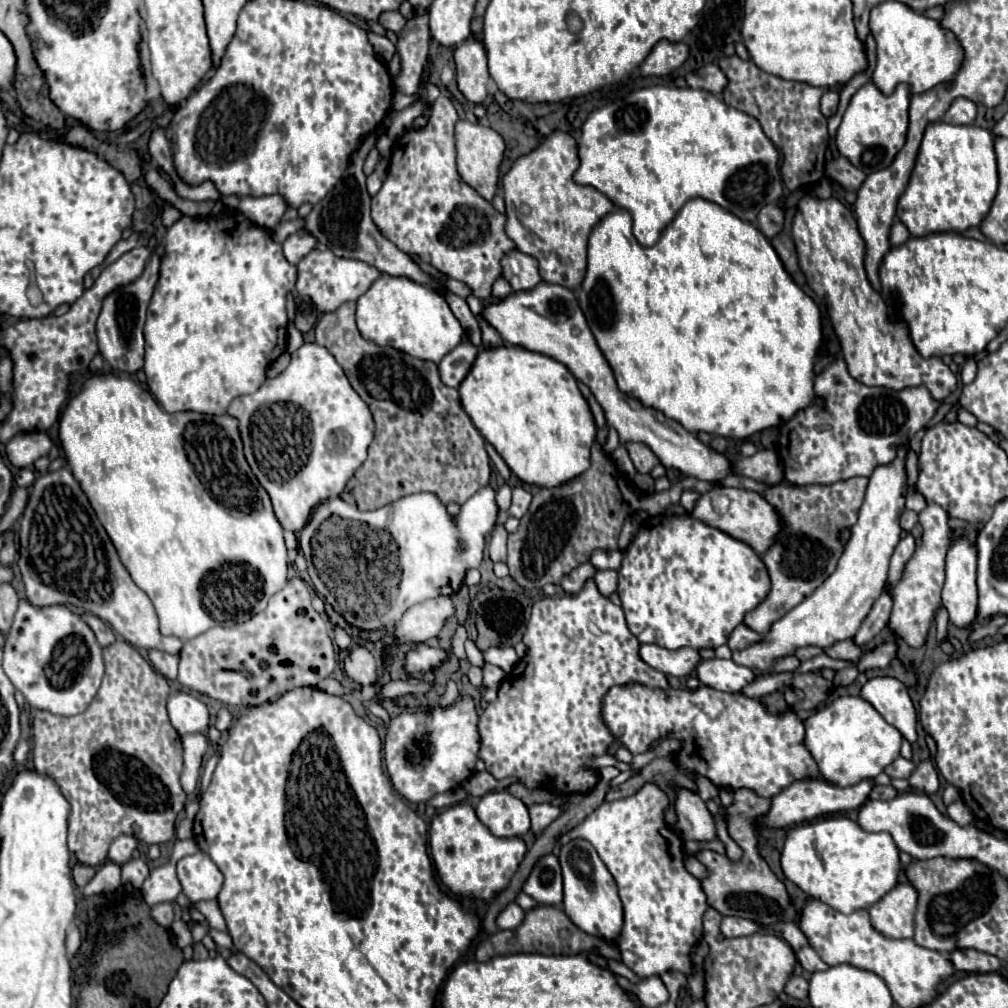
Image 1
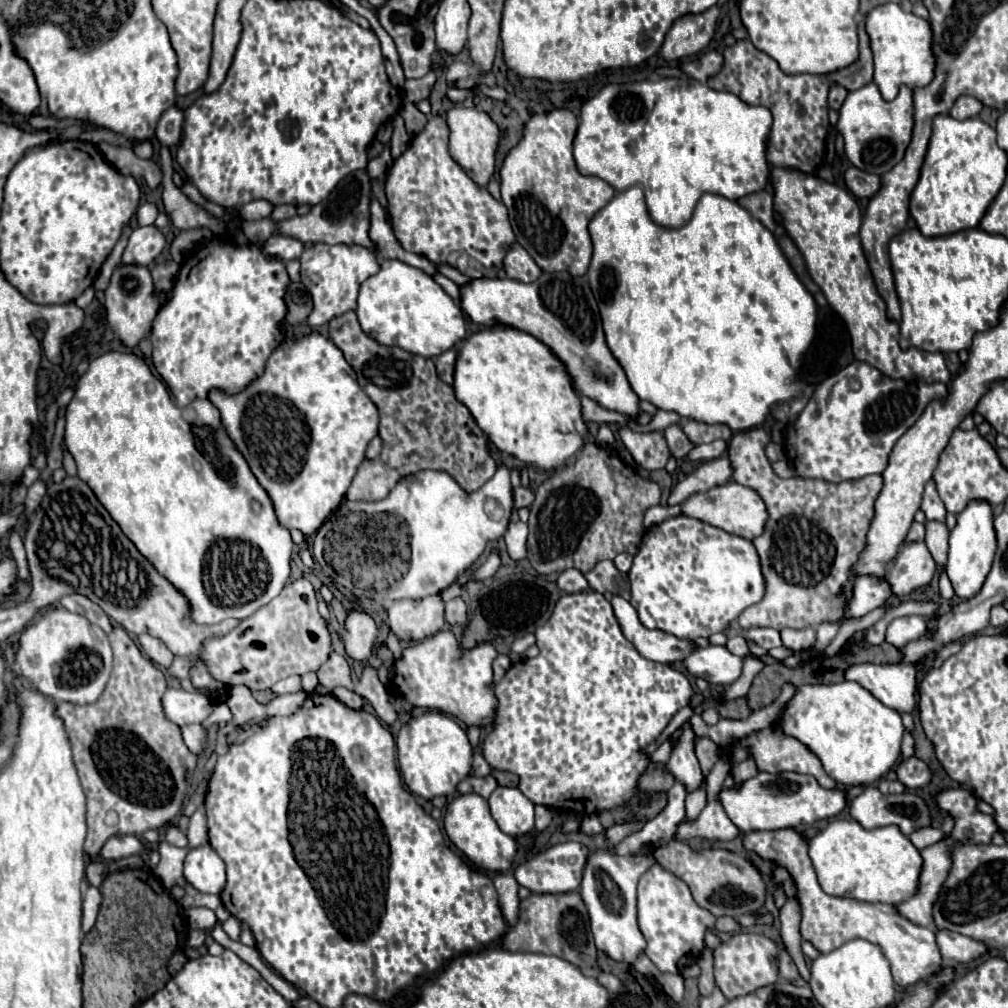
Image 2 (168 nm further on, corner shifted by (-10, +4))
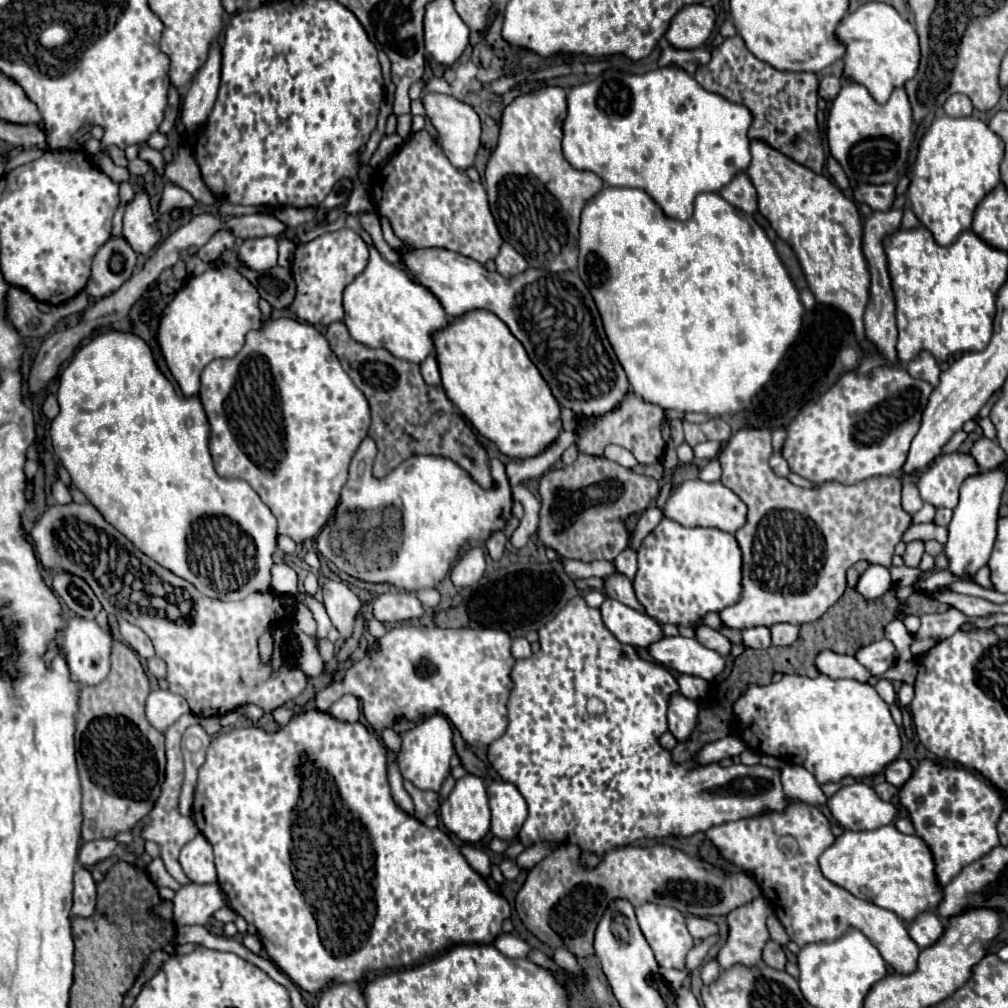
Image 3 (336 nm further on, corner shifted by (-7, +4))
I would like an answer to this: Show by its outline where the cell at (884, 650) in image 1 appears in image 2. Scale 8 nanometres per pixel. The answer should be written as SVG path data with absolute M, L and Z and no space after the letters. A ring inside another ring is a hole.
M911 615L911 617L897 617L889 623L887 627L887 637L885 641L891 643L893 647L901 649L911 641L917 641L923 637L925 631L925 619L919 615Z

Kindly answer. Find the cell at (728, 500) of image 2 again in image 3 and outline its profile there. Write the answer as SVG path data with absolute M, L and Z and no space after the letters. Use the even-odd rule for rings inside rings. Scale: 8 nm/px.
M702 479L684 481L666 501L662 507L664 517L680 523L682 527L716 527L728 533L736 533L746 523L746 505L740 501L740 497L724 487L720 481L706 483Z

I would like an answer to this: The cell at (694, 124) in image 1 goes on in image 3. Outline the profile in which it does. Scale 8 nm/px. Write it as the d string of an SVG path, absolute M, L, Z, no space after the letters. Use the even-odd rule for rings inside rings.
M658 67L644 75L628 75L608 69L568 93L566 119L562 123L562 151L576 169L594 171L614 187L642 187L672 219L690 219L694 199L704 191L718 191L750 163L748 127L752 115L746 107L704 91L692 75L680 67Z

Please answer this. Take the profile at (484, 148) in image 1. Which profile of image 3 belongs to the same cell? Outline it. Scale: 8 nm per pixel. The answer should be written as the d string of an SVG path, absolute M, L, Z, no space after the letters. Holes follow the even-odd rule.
M424 93L422 105L424 105L426 117L432 121L434 129L438 131L440 147L444 155L450 159L450 163L462 171L472 167L476 151L480 147L480 119L476 111L468 103L458 101L452 95L442 95L442 93Z

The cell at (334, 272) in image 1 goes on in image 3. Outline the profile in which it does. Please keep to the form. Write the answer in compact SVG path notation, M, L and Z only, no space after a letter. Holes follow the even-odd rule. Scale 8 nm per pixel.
M338 229L324 233L308 243L296 247L292 255L292 275L296 283L296 297L292 307L298 319L310 325L330 325L342 321L342 291L352 279L364 271L368 263L368 247L352 229Z

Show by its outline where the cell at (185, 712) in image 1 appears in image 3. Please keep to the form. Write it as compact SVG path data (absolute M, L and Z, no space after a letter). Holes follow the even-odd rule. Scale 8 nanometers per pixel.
M162 689L150 691L146 699L146 719L154 729L164 733L184 713L190 713L190 707L184 697Z

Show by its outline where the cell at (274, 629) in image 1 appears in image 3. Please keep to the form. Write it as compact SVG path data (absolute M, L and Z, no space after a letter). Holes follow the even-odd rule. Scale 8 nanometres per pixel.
M152 657L148 659L148 671L158 677L158 679L164 679L166 677L166 663L160 659L160 657Z

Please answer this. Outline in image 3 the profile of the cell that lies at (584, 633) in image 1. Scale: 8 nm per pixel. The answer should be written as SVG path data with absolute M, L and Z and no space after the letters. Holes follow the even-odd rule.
M574 597L570 599L564 609L548 623L544 623L538 631L540 635L540 651L534 653L528 659L520 659L516 661L514 669L512 669L512 681L514 687L510 691L510 699L508 699L508 729L506 733L496 739L490 747L488 747L488 763L492 765L492 769L508 783L516 785L518 791L522 793L522 797L528 803L528 819L522 825L520 833L518 833L518 841L522 845L526 845L526 849L516 857L516 863L520 869L532 869L536 863L540 863L558 843L572 843L578 845L582 851L594 851L598 855L614 849L614 847L624 847L630 845L634 839L660 839L660 837L674 837L674 839L684 839L690 837L694 833L704 833L714 825L722 825L728 821L736 821L736 819L744 819L744 817L754 817L760 811L768 809L768 811L782 811L788 805L788 797L782 791L782 783L780 783L780 773L778 769L770 769L764 765L728 765L722 767L720 763L710 763L710 765L700 765L698 761L690 759L684 763L674 763L672 755L668 749L664 749L660 745L660 735L666 733L666 699L670 697L672 691L678 689L678 683L674 679L674 675L664 669L658 663L650 663L638 657L636 649L630 645L622 645L602 623L600 611L592 609L586 605L586 601L582 597ZM590 701L598 701L596 707L590 707Z

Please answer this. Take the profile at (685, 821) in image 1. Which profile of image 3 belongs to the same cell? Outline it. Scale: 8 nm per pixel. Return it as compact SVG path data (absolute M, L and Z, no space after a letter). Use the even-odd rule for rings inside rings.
M674 693L668 699L668 725L670 725L670 733L678 739L684 741L688 739L690 731L696 725L696 715L698 715L700 703L694 699L684 697L682 693Z

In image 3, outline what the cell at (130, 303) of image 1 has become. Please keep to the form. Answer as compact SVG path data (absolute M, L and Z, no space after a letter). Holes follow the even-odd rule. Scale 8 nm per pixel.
M122 235L110 237L92 259L92 275L84 291L96 299L114 293L126 283L136 265L136 251Z

